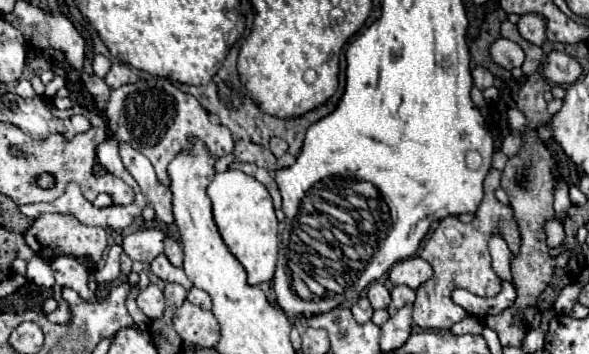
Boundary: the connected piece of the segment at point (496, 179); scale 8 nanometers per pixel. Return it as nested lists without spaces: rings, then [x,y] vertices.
[[[490,169],[488,175],[486,175],[486,179],[484,179],[484,199],[482,199],[482,205],[476,211],[476,219],[470,221],[470,223],[462,223],[462,221],[458,221],[458,217],[446,217],[446,219],[442,219],[438,223],[438,227],[434,229],[434,233],[430,235],[430,239],[426,241],[420,257],[426,259],[432,265],[434,275],[416,289],[416,301],[414,301],[414,315],[412,315],[412,319],[414,319],[414,323],[418,327],[422,327],[422,329],[450,329],[454,323],[458,323],[458,321],[462,321],[462,319],[467,317],[467,311],[452,301],[452,291],[454,289],[466,289],[466,291],[470,291],[470,293],[474,293],[478,297],[494,297],[494,295],[500,293],[502,279],[496,275],[496,271],[490,265],[488,241],[490,241],[492,235],[500,235],[508,243],[510,253],[514,255],[514,253],[518,253],[518,245],[522,243],[522,237],[520,237],[518,223],[514,221],[512,209],[508,205],[502,205],[494,197],[494,191],[498,187],[500,187],[500,171]]]

